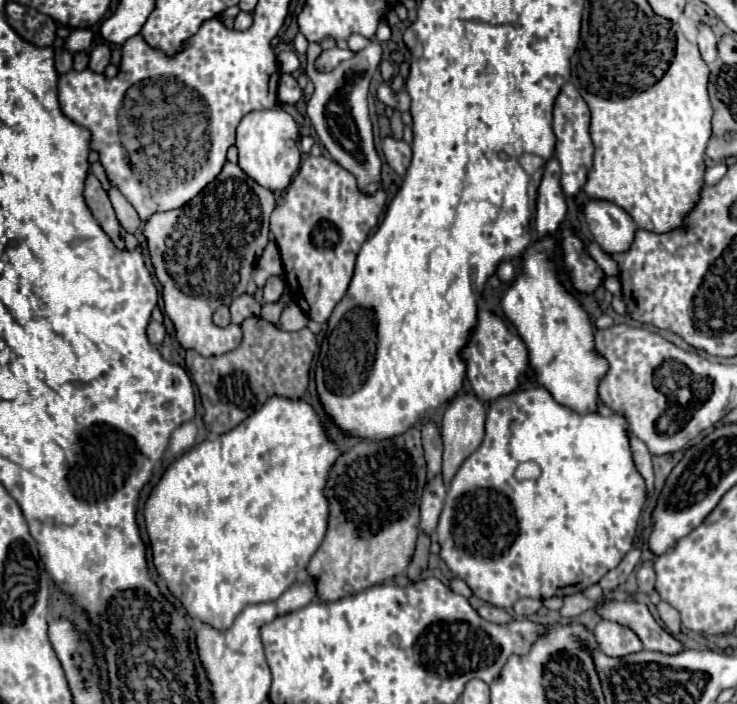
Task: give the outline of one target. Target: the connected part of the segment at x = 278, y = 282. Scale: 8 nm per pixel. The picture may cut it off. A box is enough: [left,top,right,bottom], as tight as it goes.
[264,276,286,304]

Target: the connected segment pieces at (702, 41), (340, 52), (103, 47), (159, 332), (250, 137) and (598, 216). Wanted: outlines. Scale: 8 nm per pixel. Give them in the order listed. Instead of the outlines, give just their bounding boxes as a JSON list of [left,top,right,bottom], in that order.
[[698,26,718,64],[316,48,354,72],[90,44,110,72],[148,320,166,344],[236,110,300,190],[584,200,638,254]]

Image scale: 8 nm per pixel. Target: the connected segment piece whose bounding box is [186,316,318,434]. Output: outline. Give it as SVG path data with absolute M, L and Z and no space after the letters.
M252 316L242 322L242 332L242 344L222 356L204 358L194 350L186 352L186 368L206 406L204 424L216 434L224 434L238 426L270 396L300 398L308 388L310 364L318 348L316 334L310 332L310 328L286 332L260 316Z

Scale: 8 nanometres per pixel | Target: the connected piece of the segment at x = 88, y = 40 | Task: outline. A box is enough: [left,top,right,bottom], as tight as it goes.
[66,30,92,52]

